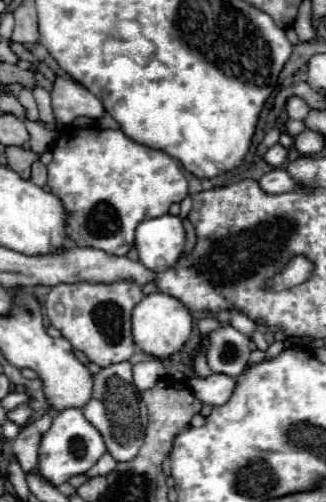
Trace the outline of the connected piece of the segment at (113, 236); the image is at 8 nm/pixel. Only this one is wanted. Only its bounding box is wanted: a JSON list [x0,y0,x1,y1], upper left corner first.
[48,129,188,257]

